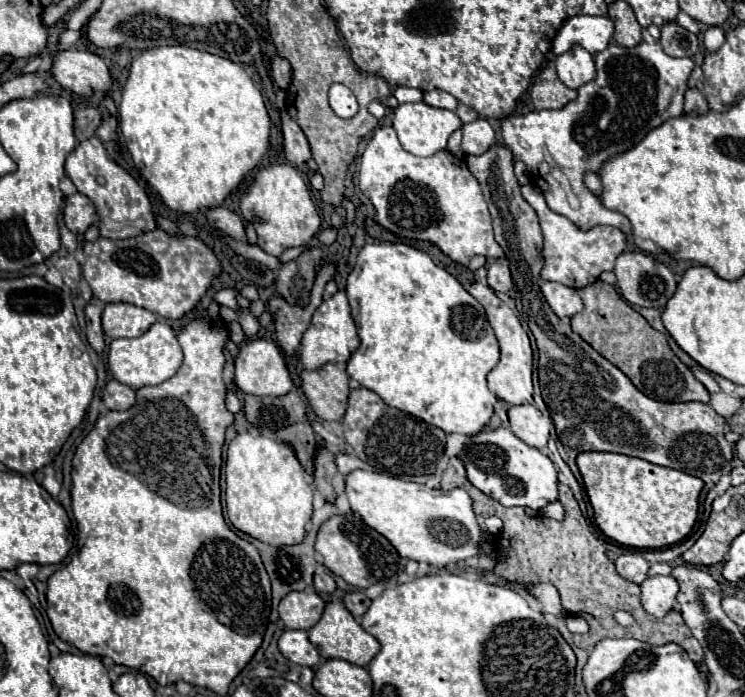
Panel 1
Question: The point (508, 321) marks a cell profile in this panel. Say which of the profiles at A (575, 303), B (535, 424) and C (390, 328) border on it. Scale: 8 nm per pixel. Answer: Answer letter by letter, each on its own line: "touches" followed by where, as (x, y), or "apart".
A: apart
B: touches (521, 404)
C: touches (494, 336)

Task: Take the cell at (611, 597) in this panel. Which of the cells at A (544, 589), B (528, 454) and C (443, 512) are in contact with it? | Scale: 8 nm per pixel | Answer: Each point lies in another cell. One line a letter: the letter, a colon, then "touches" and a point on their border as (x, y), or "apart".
A: touches (556, 590)
B: touches (481, 490)
C: touches (465, 491)

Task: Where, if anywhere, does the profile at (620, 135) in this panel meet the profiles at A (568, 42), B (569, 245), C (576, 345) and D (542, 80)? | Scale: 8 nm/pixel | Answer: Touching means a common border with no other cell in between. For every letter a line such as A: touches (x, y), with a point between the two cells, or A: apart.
A: touches (604, 49)
B: touches (571, 220)
C: touches (509, 149)
D: touches (558, 108)

